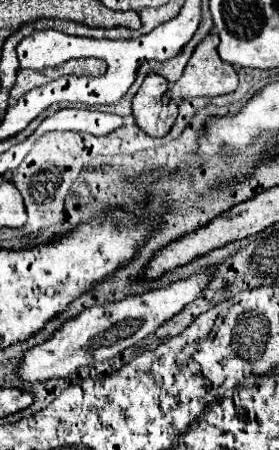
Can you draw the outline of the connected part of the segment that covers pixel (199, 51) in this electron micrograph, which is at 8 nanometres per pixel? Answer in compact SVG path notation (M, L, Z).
M210 33L194 51L184 75L178 81L180 97L216 97L228 95L238 87L238 75L232 65L218 57L218 35Z

